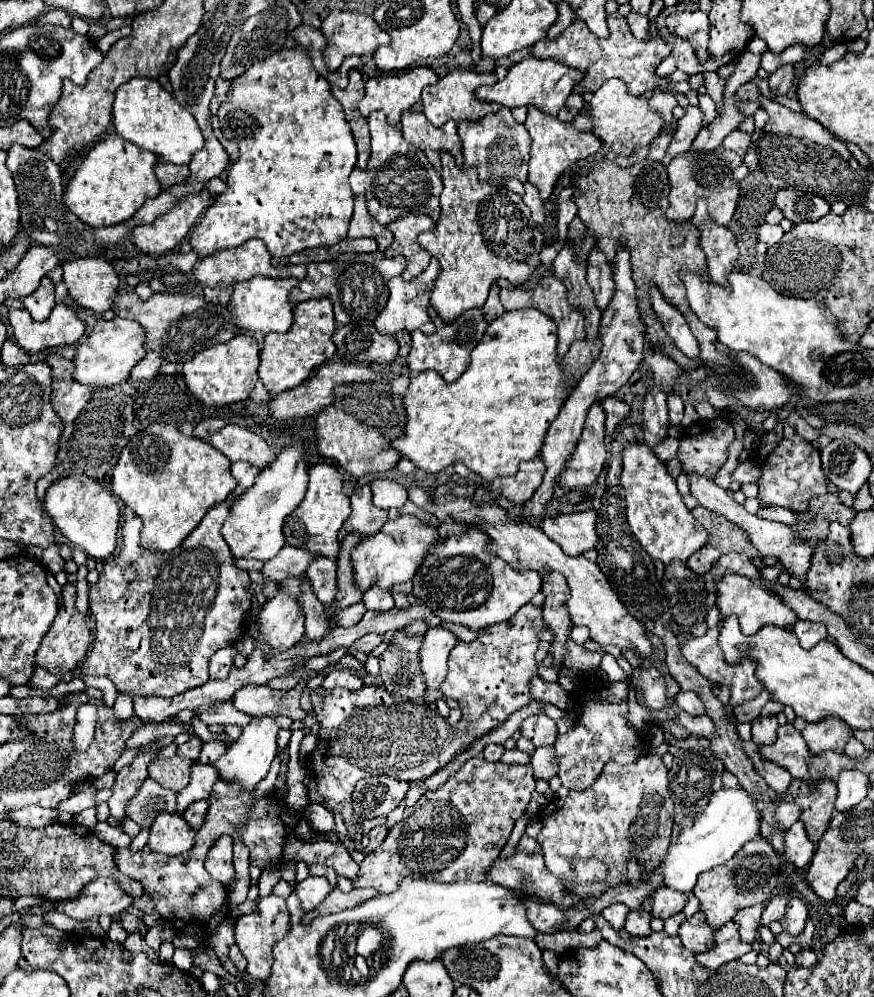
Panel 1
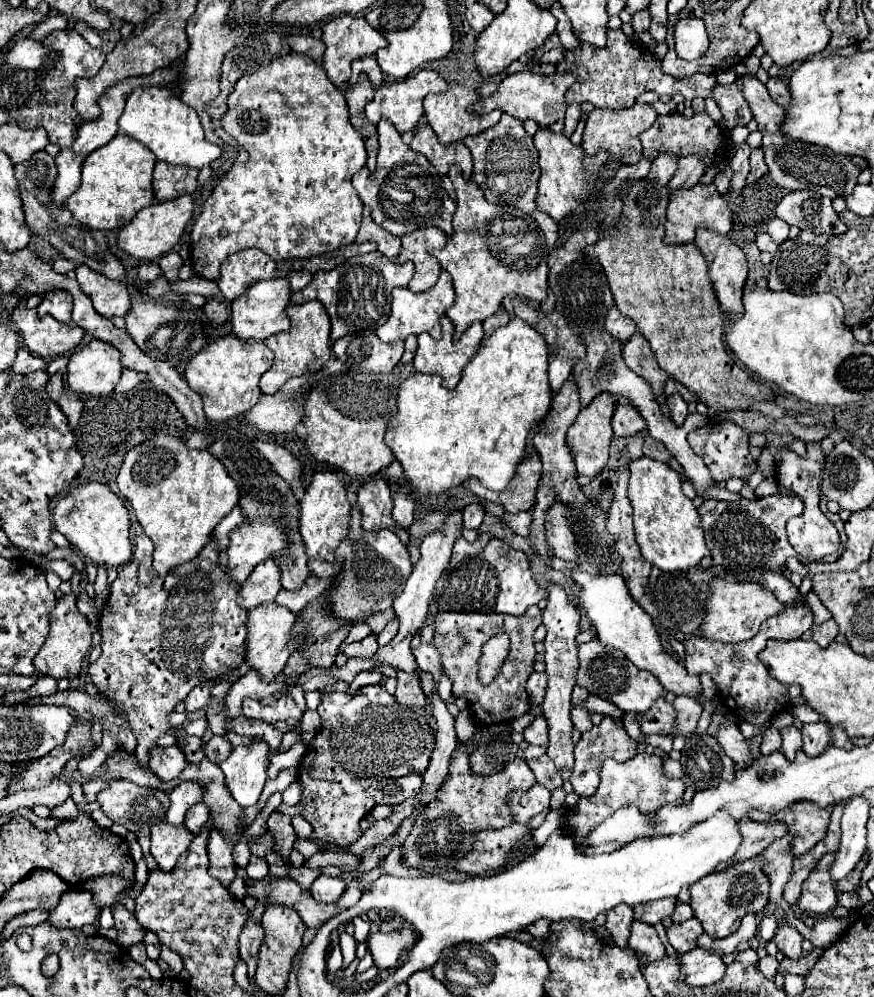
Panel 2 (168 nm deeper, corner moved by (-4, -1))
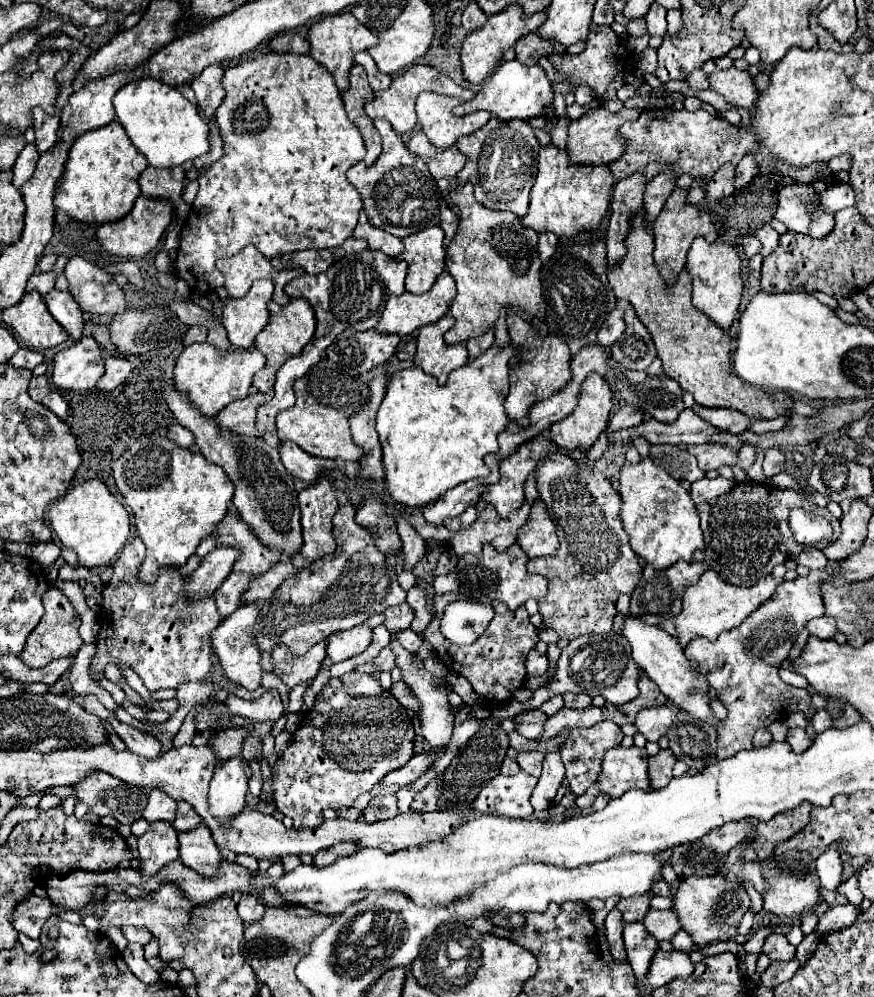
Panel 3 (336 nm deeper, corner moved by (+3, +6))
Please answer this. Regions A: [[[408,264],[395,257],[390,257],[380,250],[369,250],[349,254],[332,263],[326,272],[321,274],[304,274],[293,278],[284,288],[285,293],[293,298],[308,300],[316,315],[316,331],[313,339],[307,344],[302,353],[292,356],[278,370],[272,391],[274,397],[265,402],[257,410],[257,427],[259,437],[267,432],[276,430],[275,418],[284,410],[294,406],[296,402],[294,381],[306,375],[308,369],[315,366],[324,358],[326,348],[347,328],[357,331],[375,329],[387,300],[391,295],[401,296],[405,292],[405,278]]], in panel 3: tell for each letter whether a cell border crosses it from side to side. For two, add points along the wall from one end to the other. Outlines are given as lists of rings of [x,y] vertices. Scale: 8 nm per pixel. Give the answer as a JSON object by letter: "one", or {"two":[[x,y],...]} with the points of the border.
{"A":"one"}

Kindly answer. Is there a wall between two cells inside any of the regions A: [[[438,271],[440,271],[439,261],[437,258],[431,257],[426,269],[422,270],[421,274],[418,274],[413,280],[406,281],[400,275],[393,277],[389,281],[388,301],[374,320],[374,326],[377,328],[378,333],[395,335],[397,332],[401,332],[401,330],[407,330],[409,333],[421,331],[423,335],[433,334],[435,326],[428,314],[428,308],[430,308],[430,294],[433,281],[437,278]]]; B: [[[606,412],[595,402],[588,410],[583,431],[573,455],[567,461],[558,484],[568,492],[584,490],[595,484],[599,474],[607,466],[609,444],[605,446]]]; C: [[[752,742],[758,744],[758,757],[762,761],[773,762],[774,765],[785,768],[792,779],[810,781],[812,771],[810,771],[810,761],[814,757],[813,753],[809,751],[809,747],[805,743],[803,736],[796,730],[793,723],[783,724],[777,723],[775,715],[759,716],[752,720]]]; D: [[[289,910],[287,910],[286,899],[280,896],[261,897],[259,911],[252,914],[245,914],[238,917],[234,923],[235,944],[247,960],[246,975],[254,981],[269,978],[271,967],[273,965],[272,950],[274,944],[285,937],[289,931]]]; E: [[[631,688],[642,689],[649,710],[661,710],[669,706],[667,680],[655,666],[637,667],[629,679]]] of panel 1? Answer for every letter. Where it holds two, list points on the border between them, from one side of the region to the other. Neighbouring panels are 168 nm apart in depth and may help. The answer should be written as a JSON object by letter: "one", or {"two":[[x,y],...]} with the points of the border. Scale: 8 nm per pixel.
{"A":"one","B":"one","C":{"two":[[780,725],[777,728],[777,737],[774,742],[758,745]]},"D":"one","E":"one"}

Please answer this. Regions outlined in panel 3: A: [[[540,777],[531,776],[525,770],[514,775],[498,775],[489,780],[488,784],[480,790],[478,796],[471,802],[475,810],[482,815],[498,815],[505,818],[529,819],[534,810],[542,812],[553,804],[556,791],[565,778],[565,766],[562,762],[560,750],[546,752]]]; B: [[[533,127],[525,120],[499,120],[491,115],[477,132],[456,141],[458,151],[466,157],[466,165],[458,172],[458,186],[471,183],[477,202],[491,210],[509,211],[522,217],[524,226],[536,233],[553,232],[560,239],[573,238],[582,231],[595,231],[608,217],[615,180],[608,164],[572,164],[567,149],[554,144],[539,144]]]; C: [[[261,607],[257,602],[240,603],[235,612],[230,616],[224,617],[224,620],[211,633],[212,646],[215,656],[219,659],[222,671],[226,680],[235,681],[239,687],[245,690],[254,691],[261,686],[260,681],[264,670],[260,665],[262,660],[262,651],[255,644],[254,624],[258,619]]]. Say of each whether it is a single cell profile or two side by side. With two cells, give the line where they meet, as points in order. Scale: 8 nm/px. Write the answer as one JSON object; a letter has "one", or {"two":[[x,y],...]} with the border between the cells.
{"A":{"two":[[539,777],[529,798],[531,805],[535,809]]},"B":{"two":[[539,144],[535,179],[529,191],[527,211],[522,217]]},"C":"one"}

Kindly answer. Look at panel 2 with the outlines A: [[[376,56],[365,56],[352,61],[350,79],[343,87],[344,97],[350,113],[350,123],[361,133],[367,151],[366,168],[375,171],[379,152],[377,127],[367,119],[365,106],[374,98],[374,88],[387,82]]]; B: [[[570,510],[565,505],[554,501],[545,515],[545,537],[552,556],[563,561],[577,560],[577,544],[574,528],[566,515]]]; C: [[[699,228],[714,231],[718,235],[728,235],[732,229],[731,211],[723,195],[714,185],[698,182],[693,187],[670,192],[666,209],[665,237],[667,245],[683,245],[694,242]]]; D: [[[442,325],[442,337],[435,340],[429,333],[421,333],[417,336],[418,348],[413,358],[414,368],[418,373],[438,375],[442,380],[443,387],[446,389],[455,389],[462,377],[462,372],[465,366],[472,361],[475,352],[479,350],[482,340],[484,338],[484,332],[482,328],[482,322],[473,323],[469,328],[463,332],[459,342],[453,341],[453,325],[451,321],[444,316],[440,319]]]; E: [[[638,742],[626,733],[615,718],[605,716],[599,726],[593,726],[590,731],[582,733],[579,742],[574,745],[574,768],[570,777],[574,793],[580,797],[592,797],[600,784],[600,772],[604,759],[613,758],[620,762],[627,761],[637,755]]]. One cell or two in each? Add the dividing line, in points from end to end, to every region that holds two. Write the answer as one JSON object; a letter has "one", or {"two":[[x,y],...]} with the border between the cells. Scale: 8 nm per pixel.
{"A":{"two":[[347,85],[352,85],[363,72],[374,87]]},"B":"one","C":"one","D":"one","E":"one"}

